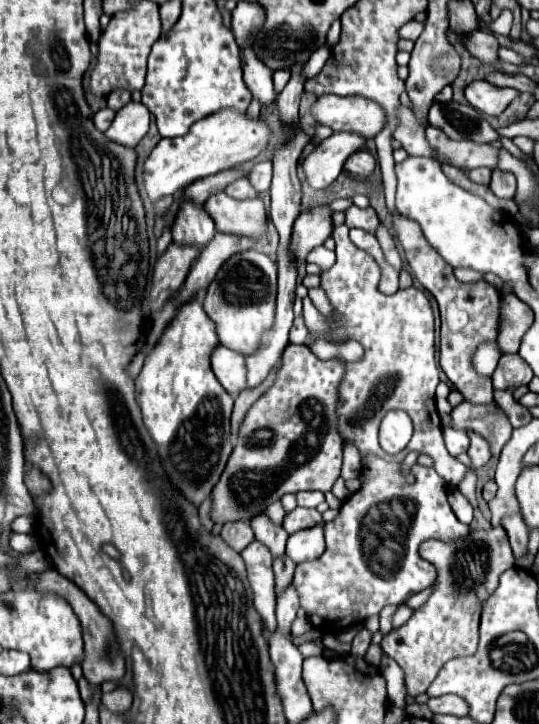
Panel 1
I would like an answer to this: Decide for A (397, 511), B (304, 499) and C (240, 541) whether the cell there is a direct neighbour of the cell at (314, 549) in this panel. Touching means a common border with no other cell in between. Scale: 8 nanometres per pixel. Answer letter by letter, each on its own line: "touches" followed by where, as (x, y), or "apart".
A: touches (322, 552)
B: apart
C: apart

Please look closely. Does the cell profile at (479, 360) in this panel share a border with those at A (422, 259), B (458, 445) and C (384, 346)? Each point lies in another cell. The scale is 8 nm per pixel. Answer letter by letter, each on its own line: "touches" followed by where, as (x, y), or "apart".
A: touches (472, 358)
B: apart
C: apart

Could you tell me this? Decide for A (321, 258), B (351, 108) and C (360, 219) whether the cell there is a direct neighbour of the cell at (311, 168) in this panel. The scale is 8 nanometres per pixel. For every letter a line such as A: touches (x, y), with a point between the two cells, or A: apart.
A: apart
B: touches (353, 134)
C: apart

